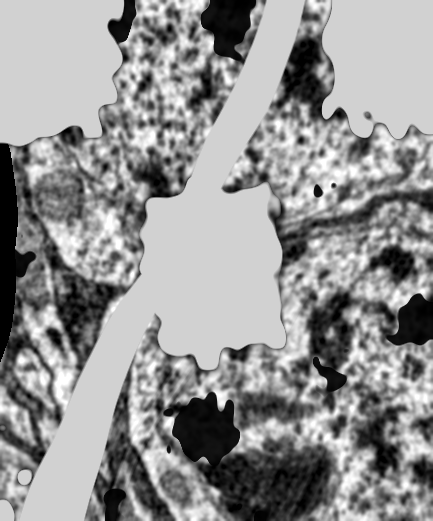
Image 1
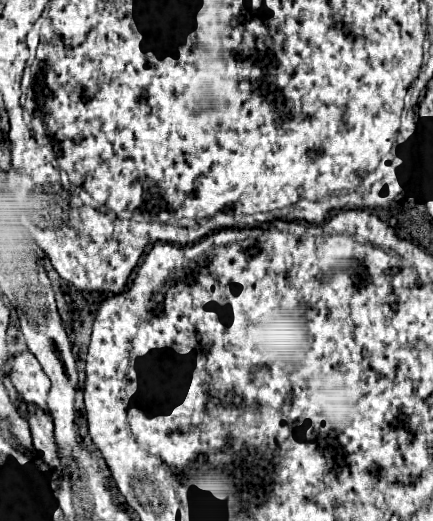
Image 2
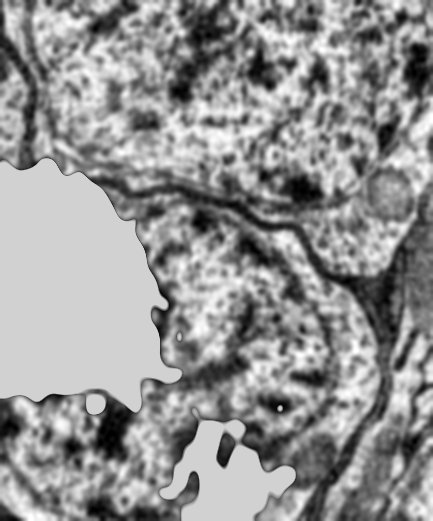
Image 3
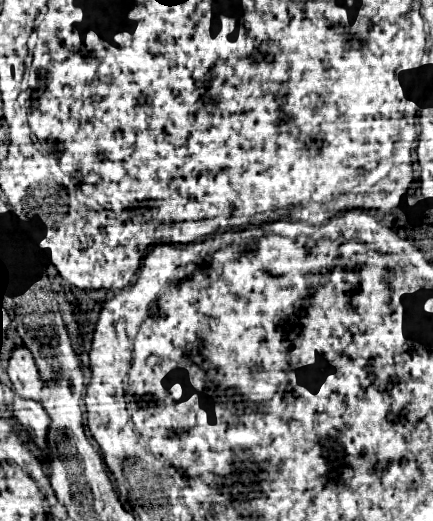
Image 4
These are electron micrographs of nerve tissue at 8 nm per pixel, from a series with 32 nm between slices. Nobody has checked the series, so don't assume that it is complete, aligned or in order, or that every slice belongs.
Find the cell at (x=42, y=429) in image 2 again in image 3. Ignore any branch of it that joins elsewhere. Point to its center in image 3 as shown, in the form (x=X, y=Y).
(x=426, y=400)

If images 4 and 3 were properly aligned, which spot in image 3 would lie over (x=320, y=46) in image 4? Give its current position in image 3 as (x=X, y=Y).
(x=144, y=27)

